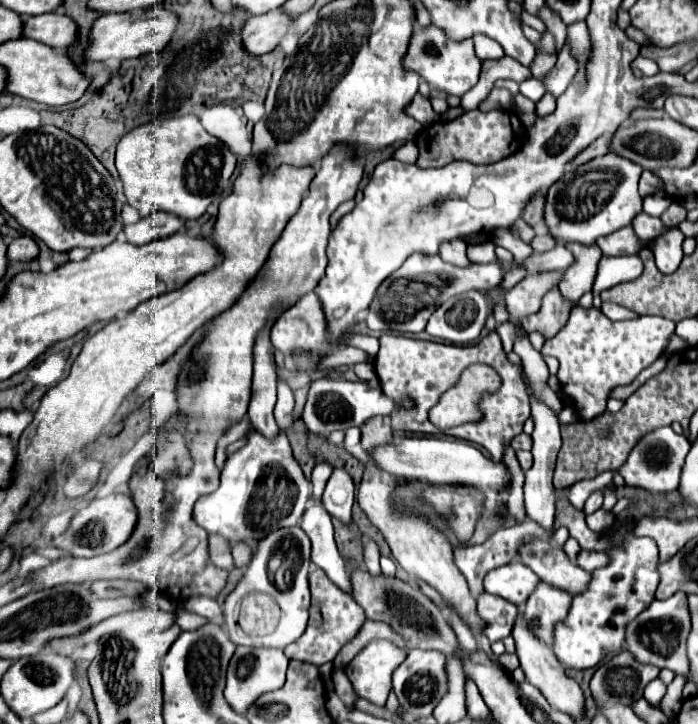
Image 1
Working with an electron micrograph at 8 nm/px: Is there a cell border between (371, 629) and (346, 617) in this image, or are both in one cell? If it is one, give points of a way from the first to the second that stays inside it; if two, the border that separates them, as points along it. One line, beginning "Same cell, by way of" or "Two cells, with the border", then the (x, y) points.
Two cells, with the border (333, 662), (342, 650), (342, 647), (356, 637), (367, 620)

